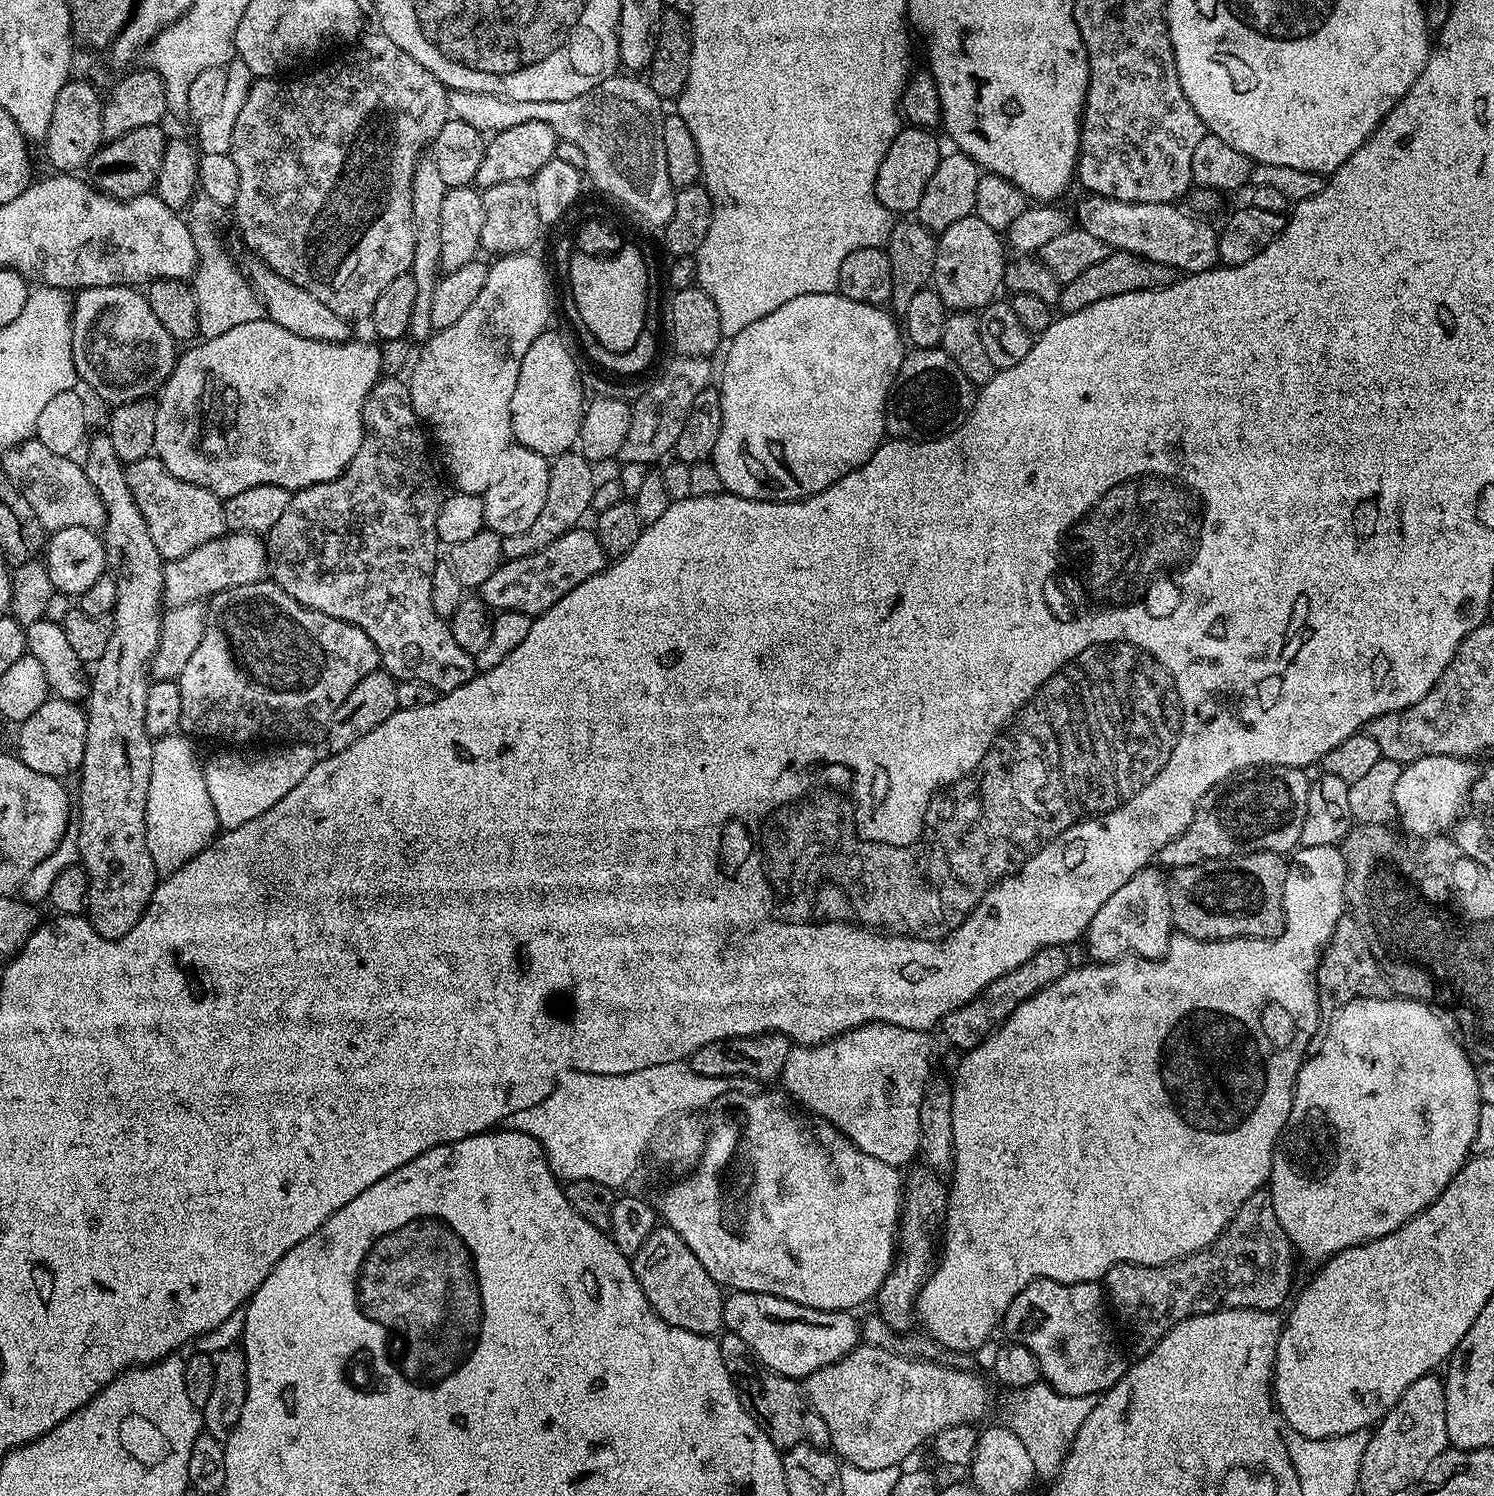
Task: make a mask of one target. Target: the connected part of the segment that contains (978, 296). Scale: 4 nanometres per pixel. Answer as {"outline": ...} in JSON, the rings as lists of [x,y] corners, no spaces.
{"outline":[[[974,214],[966,218],[958,218],[958,222],[954,222],[954,226],[946,226],[946,230],[939,233],[936,241],[936,257],[931,279],[931,283],[934,285],[936,293],[942,298],[944,305],[957,312],[972,312],[993,303],[997,299],[996,291],[1001,291],[1004,282],[1006,263],[1004,252],[1006,253],[1006,244],[1001,233],[986,226],[986,222],[982,222],[982,218],[978,218]]]}

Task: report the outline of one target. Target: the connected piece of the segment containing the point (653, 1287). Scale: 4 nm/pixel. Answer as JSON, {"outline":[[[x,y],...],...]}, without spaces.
{"outline":[[[657,1226],[650,1238],[642,1242],[642,1250],[631,1257],[631,1262],[638,1278],[638,1286],[642,1286],[650,1306],[665,1324],[696,1332],[700,1336],[721,1331],[725,1293],[714,1282],[714,1278],[706,1274],[706,1266],[702,1266],[702,1262],[694,1258],[694,1250],[690,1250],[686,1242],[682,1242],[673,1228]]]}

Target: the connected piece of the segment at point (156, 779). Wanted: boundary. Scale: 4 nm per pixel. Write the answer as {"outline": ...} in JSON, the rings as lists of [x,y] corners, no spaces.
{"outline":[[[184,734],[161,736],[152,746],[150,790],[146,798],[146,842],[150,858],[161,877],[169,876],[216,839],[218,825],[214,802],[206,790],[201,761],[196,761],[193,741]]]}

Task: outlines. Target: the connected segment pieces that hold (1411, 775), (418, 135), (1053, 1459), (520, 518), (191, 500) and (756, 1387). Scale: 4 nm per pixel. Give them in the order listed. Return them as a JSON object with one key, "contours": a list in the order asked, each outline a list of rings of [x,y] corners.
{"contours":[[[[1423,756],[1413,762],[1401,767],[1398,786],[1396,787],[1396,810],[1398,813],[1398,824],[1401,824],[1407,835],[1424,836],[1423,838],[1436,838],[1453,827],[1460,819],[1469,803],[1472,789],[1478,779],[1478,768],[1473,761],[1459,756]]],[[[383,34],[376,36],[361,35],[347,49],[345,56],[337,58],[333,64],[320,68],[317,72],[308,72],[297,80],[280,80],[284,78],[260,78],[253,83],[249,97],[243,103],[238,118],[235,119],[233,144],[230,151],[234,166],[238,166],[238,198],[234,205],[236,224],[245,244],[253,251],[255,259],[260,260],[274,274],[286,278],[286,282],[294,282],[294,286],[302,286],[324,303],[334,314],[342,314],[349,322],[367,321],[374,310],[374,302],[382,295],[382,290],[394,282],[402,274],[410,271],[414,262],[414,222],[412,221],[412,179],[416,163],[425,155],[426,145],[432,141],[446,126],[450,118],[448,110],[449,89],[422,62],[414,62],[402,46],[390,42]]],[[[1043,1382],[1021,1389],[1015,1396],[1017,1397],[1008,1410],[1007,1427],[1021,1439],[1030,1460],[1034,1463],[1037,1477],[1042,1480],[1051,1479],[1055,1477],[1072,1448],[1073,1440],[1082,1423],[1090,1416],[1090,1411],[1094,1410],[1097,1397],[1058,1395]]],[[[513,443],[502,454],[496,476],[483,493],[485,525],[500,537],[522,534],[522,530],[530,527],[537,520],[538,514],[542,514],[542,506],[546,506],[549,482],[549,457]]],[[[155,454],[127,465],[126,475],[130,494],[142,518],[146,518],[146,530],[150,538],[154,538],[154,546],[158,546],[158,554],[165,562],[181,560],[192,550],[198,550],[198,546],[228,532],[224,500],[202,486],[174,478]]],[[[725,1331],[718,1340],[722,1362],[726,1362],[726,1370],[736,1383],[736,1390],[740,1393],[740,1401],[746,1406],[748,1413],[762,1426],[766,1438],[774,1442],[774,1446],[787,1450],[799,1444],[809,1444],[815,1448],[827,1449],[830,1441],[826,1422],[814,1411],[804,1395],[803,1387],[793,1377],[779,1376],[771,1372],[757,1360],[756,1355],[738,1338],[738,1334]]]]}

